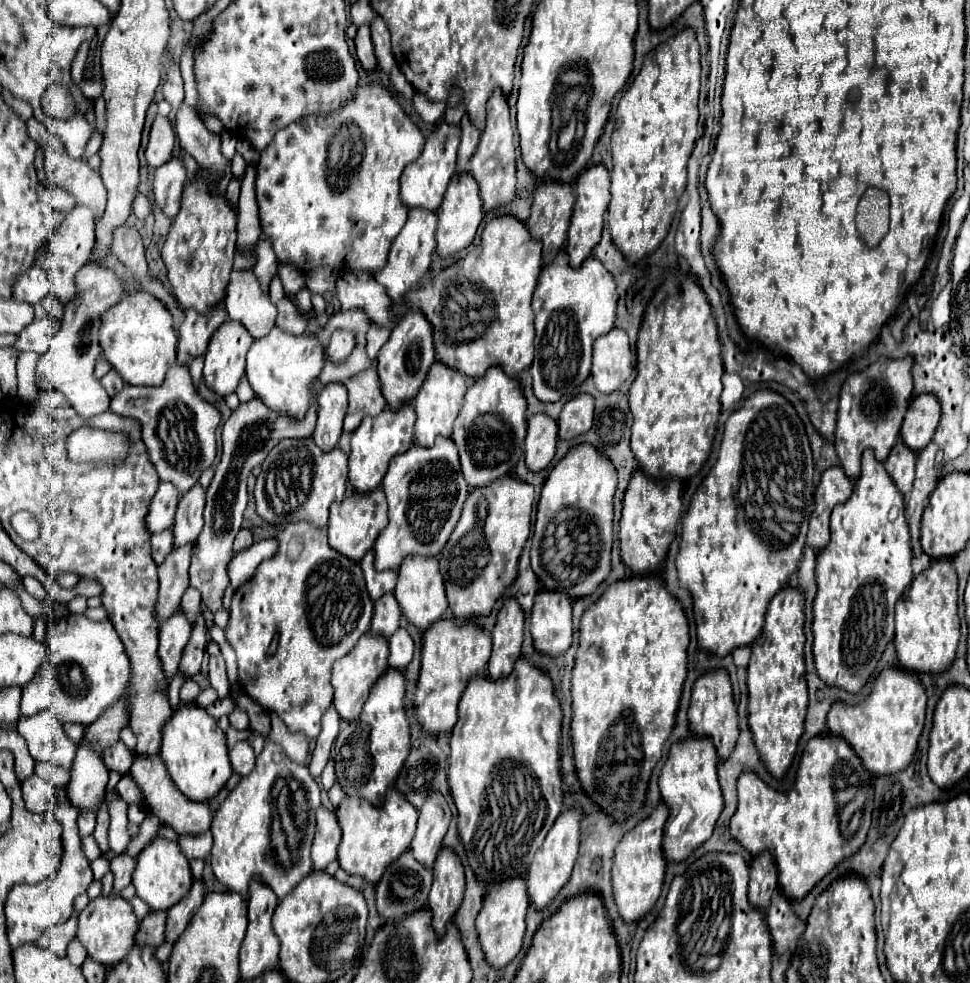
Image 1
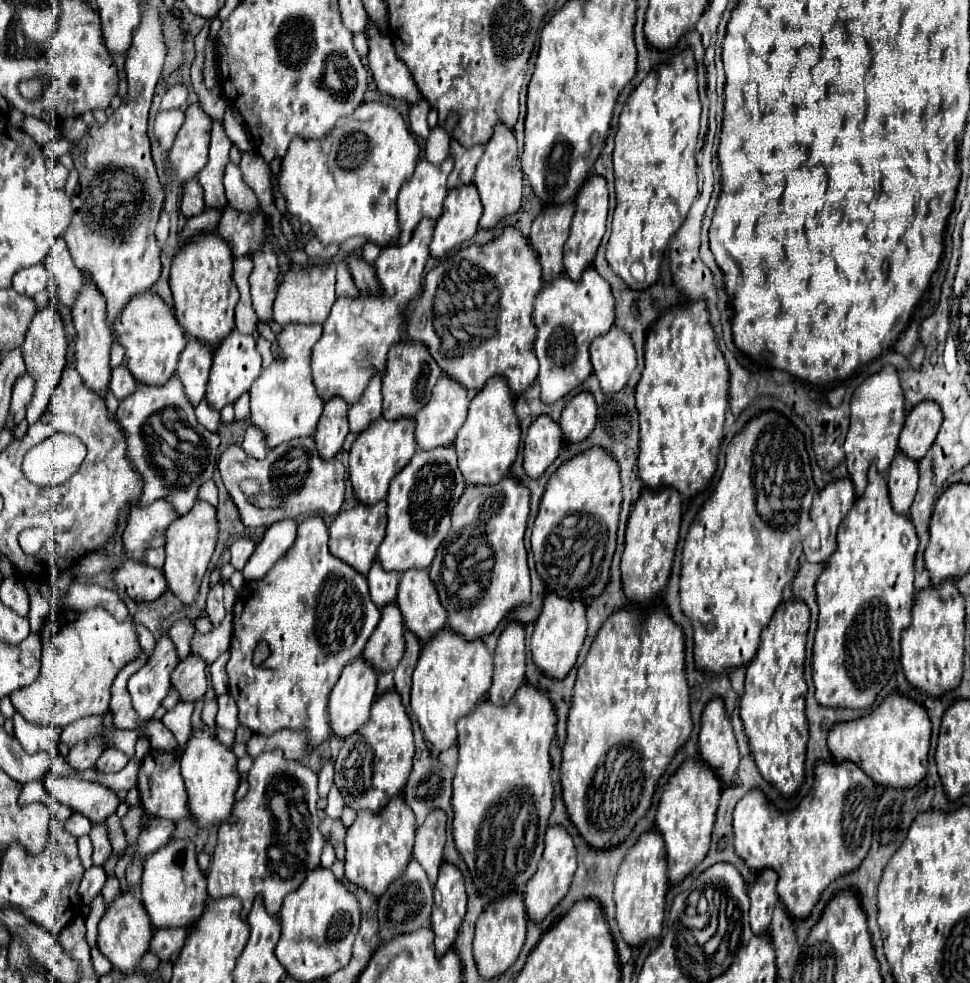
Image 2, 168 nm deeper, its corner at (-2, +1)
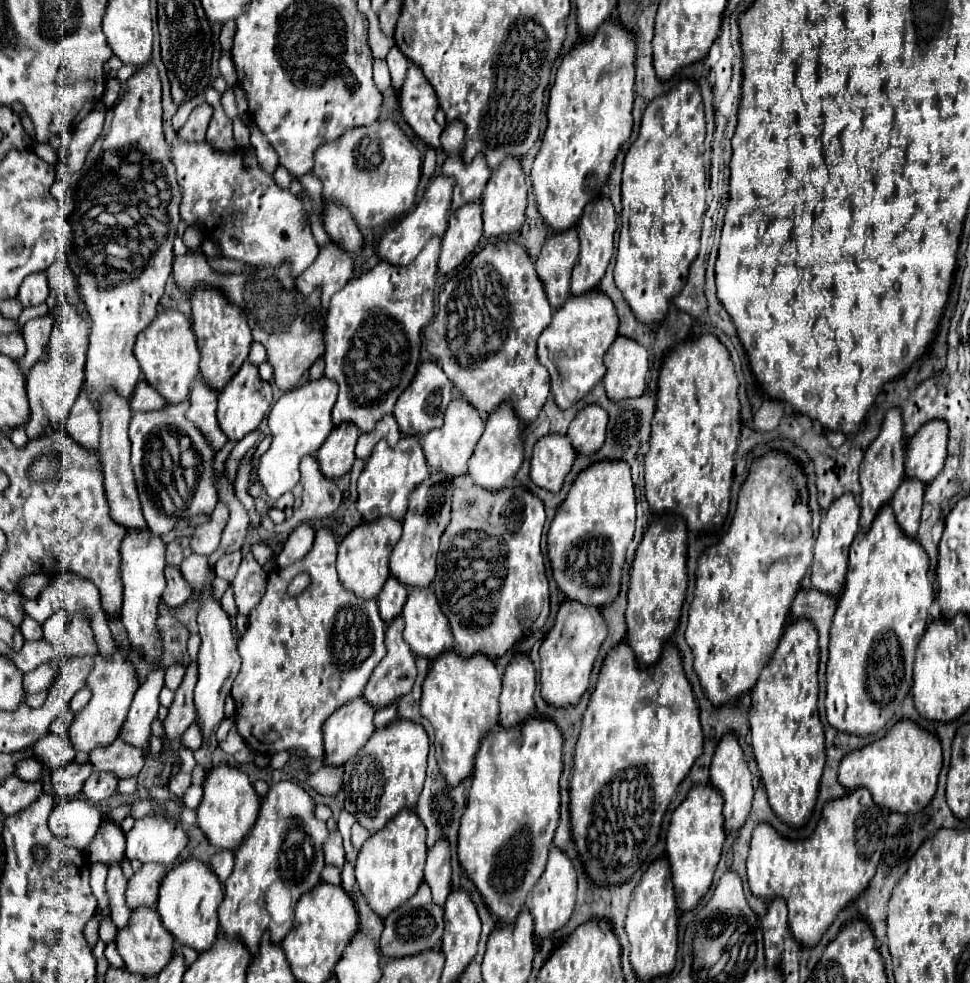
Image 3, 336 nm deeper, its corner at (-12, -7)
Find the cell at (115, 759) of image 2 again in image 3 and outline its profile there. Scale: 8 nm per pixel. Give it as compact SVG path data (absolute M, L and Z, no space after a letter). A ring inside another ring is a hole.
M91 774L87 778L87 784L83 786L83 794L93 800L93 802L101 802L101 800L107 800L115 794L117 790L117 782L119 778L115 778L113 774Z

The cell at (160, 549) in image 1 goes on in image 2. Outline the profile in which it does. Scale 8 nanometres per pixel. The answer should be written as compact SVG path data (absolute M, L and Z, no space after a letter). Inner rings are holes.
M153 548L153 550L147 550L143 554L143 564L149 564L157 570L163 570L163 564L165 564L165 548Z

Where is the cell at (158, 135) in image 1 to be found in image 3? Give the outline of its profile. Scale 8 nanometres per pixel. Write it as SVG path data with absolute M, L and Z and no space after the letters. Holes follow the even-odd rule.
M207 102L195 106L185 126L179 130L179 136L185 140L203 140L207 126L211 122L211 116L213 116L213 108Z

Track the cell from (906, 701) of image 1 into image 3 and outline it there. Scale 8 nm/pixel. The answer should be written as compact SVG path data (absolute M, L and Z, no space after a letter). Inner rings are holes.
M899 720L887 732L887 736L879 738L877 742L865 746L861 750L849 752L841 760L839 784L845 790L857 790L859 786L869 788L873 798L875 798L875 804L887 808L889 812L901 812L901 814L905 814L905 812L921 812L931 802L931 798L935 796L941 764L943 764L943 758L941 758L941 744L939 744L939 740L935 736L931 736L929 732L925 732L923 728L919 728L913 720Z

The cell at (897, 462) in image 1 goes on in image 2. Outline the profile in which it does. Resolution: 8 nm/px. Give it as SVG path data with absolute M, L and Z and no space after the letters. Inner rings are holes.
M899 452L887 470L887 484L893 508L907 514L917 492L917 462Z

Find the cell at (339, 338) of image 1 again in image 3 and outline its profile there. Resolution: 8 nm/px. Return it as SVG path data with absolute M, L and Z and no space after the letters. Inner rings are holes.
M431 238L423 252L405 268L391 264L377 264L367 274L347 282L343 290L333 294L327 308L327 350L325 376L335 380L339 386L339 396L333 406L333 424L355 424L361 432L375 428L385 414L393 414L393 406L403 390L411 384L419 368L421 350L421 328L433 318L435 302L433 290L437 280L437 260L441 250L441 238Z

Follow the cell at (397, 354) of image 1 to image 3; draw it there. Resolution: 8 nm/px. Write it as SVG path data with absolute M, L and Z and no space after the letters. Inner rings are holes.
M423 362L411 382L411 386L401 394L401 398L395 404L395 418L399 424L399 430L405 436L419 436L427 434L433 428L443 426L443 414L447 410L447 404L451 402L451 380L447 374L435 364L435 362Z

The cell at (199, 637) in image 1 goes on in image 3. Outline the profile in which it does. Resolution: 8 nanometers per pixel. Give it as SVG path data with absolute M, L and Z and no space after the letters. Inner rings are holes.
M189 664L183 684L175 692L175 700L169 706L169 714L163 722L163 730L167 740L177 740L193 722L195 722L195 706L193 706L193 688L197 684L197 664Z

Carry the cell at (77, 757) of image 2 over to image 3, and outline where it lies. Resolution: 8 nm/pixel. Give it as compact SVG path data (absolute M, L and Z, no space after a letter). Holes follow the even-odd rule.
M73 762L69 766L63 766L51 772L51 786L55 796L63 800L77 796L83 790L83 784L91 772L93 772L93 766L89 766L89 762L87 764Z

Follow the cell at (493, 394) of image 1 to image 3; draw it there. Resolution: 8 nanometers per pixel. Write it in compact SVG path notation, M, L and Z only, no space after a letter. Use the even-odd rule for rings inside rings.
M501 404L499 410L495 410L495 414L487 416L485 432L477 442L477 448L469 460L469 476L477 486L483 486L487 490L501 490L513 480L521 462L523 462L521 422L519 418L515 418L515 412L511 406Z

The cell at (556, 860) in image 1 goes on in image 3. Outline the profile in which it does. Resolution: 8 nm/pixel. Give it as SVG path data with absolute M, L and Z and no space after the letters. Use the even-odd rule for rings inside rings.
M551 846L551 854L549 854L547 868L543 872L543 878L539 878L531 894L529 912L535 916L535 936L547 938L569 922L573 906L575 906L575 892L577 892L577 872L571 860L557 846Z

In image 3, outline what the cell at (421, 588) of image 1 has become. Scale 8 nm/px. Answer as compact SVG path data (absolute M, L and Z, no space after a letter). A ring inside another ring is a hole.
M411 588L401 616L405 620L403 638L411 646L411 652L415 656L423 656L427 660L433 660L439 654L453 650L453 634L451 634L449 622L447 622L445 614L441 612L439 602L435 598L435 592L431 588Z

